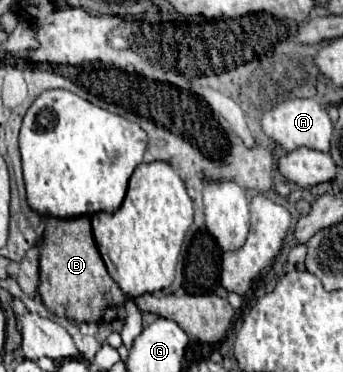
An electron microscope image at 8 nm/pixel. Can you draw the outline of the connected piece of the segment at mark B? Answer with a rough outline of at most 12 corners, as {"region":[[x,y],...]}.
{"region":[[44,217],[38,293],[96,323],[132,299],[108,275],[88,217]]}

